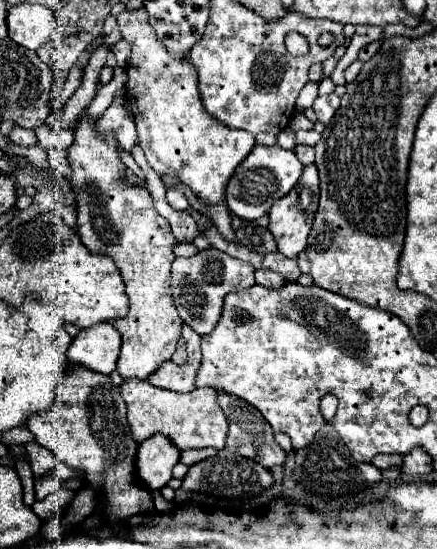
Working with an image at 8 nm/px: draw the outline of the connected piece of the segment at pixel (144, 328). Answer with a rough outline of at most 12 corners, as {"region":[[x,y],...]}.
{"region":[[83,117],[67,157],[79,237],[115,261],[129,313],[117,371],[175,353],[175,237]]}

